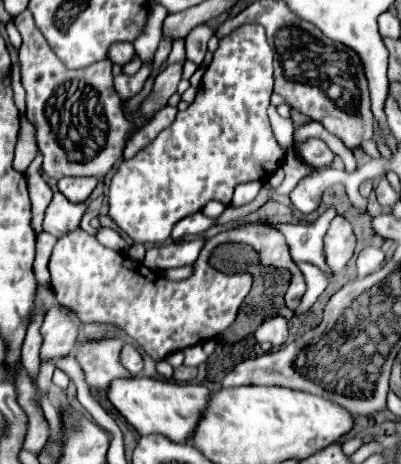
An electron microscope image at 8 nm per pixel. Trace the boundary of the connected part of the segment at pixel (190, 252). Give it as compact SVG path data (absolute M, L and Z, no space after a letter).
M192 239L192 241L182 241L182 243L168 243L160 247L152 247L146 251L144 265L152 271L162 271L162 269L176 269L184 265L192 265L204 245L204 239Z

